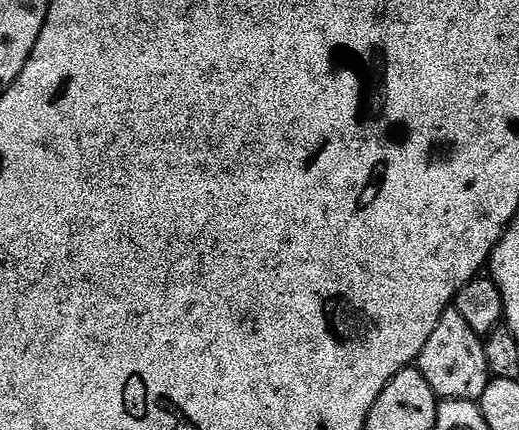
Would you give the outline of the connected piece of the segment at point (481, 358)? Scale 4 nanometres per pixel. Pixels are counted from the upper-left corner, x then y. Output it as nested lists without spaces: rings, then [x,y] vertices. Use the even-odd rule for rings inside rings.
[[[449,309],[442,313],[438,325],[434,325],[434,333],[430,333],[430,341],[422,345],[422,353],[416,358],[415,368],[426,377],[426,385],[436,395],[437,400],[470,399],[478,401],[482,393],[486,393],[486,385],[490,381],[484,341],[481,335],[474,333],[462,313]]]

